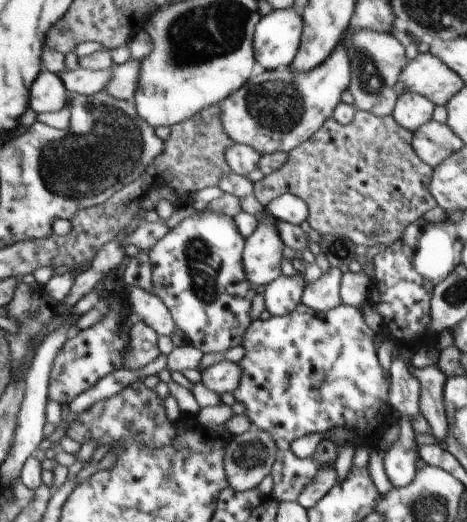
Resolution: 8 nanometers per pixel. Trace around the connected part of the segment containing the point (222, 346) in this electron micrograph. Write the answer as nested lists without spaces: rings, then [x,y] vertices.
[[[207,211],[196,213],[172,228],[149,252],[151,261],[153,293],[170,310],[174,323],[185,333],[190,345],[202,353],[224,353],[243,342],[244,332],[251,318],[251,305],[256,290],[249,282],[243,266],[245,237],[239,232],[233,217],[222,212]]]

